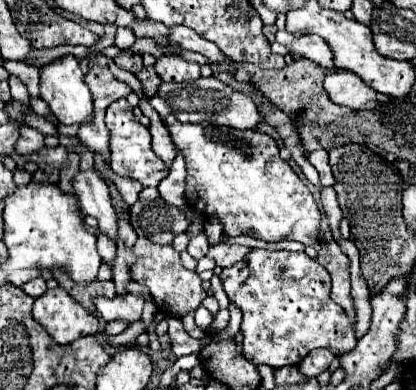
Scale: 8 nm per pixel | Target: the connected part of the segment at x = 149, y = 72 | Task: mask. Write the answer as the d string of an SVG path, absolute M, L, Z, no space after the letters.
M154 66L142 68L136 76L138 76L138 78L142 80L142 84L144 84L144 94L146 94L148 98L150 98L150 96L154 96L154 94L156 94L156 90L158 90L158 84L160 84L160 78L158 78L158 74L156 74Z

